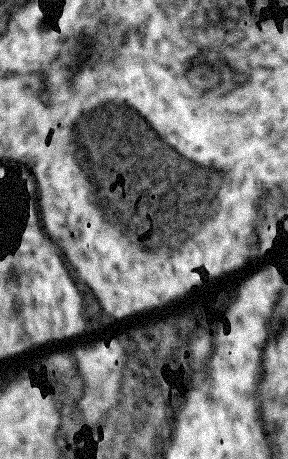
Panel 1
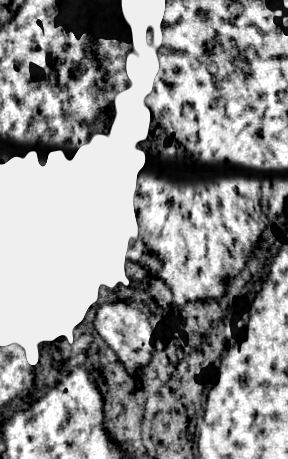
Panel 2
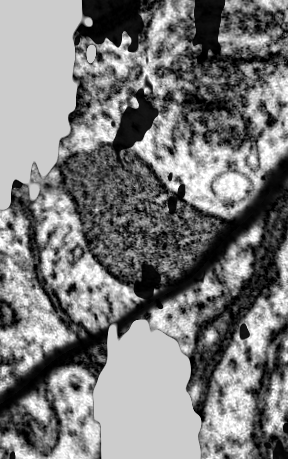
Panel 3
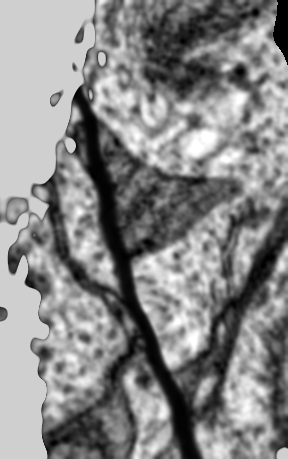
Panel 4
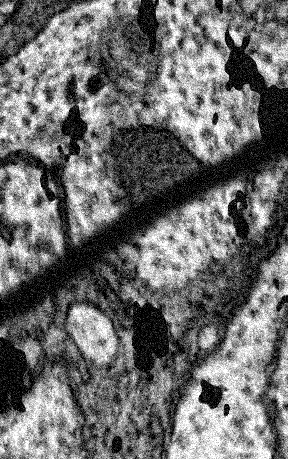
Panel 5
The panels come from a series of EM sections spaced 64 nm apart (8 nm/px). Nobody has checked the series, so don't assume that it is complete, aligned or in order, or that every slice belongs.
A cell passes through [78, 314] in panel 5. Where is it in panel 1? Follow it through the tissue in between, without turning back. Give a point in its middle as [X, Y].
[99, 356]

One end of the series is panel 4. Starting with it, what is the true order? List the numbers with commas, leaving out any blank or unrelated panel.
4, 3, 1, 2, 5

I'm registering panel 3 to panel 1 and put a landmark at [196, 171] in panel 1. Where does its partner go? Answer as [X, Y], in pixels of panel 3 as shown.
[200, 218]

